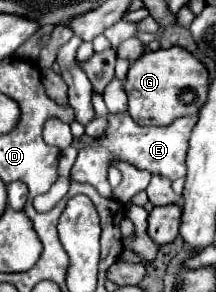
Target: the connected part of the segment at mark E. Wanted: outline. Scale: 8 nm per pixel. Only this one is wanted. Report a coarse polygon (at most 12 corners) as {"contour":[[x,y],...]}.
{"contour":[[108,115],[108,133],[78,151],[72,179],[108,189],[114,157],[186,177],[198,117],[142,127]]}

